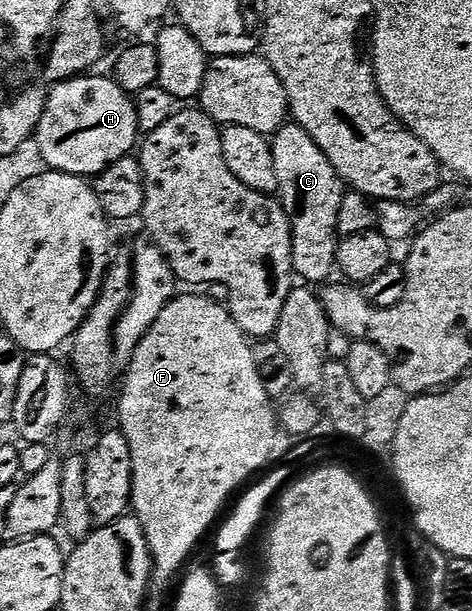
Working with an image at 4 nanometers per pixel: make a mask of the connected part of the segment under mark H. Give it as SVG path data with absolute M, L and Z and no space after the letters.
M94 75L65 79L47 95L36 137L49 169L94 178L137 147L140 129L133 97L113 77Z

